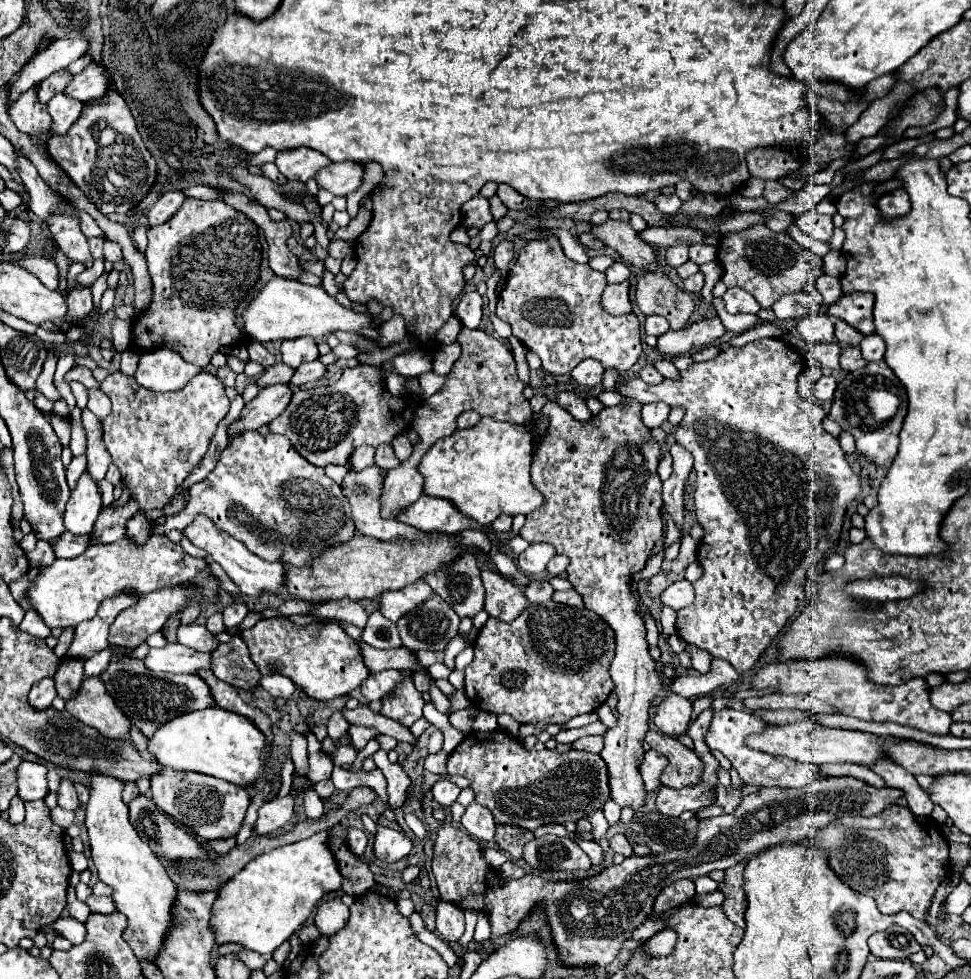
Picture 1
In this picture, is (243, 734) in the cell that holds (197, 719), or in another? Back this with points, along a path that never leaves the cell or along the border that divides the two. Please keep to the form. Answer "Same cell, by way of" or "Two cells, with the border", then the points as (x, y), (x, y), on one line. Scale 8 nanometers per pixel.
Same cell, by way of (217, 738)

